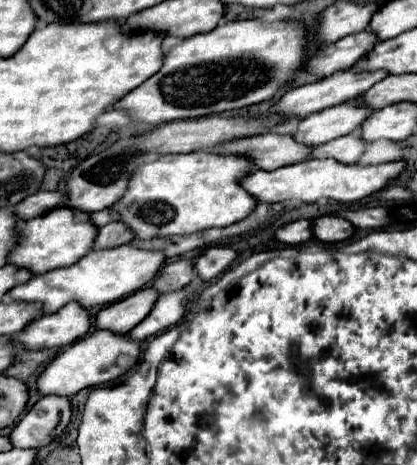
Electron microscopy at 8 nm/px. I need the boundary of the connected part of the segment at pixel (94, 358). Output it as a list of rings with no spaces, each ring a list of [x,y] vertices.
[[[99,330],[99,332],[93,332],[77,340],[65,352],[61,352],[55,360],[51,360],[37,378],[37,390],[41,396],[47,396],[47,394],[73,396],[83,388],[97,386],[97,384],[119,378],[131,366],[135,366],[137,358],[139,358],[137,342],[129,340],[125,334],[113,334],[107,330]]]

